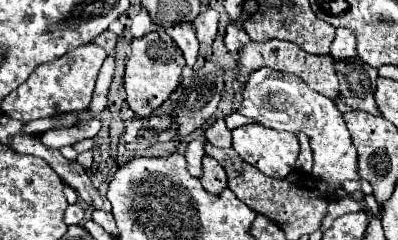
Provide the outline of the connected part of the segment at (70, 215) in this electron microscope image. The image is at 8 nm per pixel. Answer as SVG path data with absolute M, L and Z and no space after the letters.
M69 206L65 210L65 222L67 224L81 224L83 222L83 216L85 216L85 210L83 208L77 208L77 206Z

